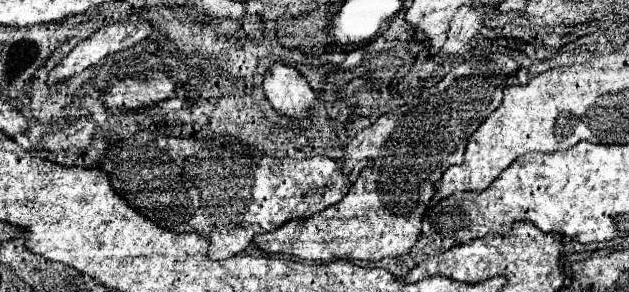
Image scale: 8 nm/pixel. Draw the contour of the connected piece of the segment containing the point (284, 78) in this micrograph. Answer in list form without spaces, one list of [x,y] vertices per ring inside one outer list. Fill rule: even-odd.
[[[275,63],[265,73],[263,91],[271,107],[293,121],[309,117],[309,109],[317,97],[315,91],[293,67],[281,63]]]

